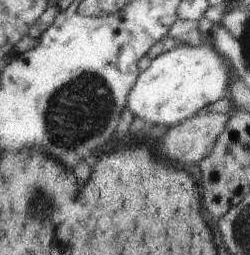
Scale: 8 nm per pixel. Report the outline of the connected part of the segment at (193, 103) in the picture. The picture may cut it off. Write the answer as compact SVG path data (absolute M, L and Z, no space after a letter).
M203 42L195 47L176 45L154 57L149 67L139 72L139 77L127 96L126 107L148 127L173 127L228 95L231 82L229 69L229 64L212 44Z

